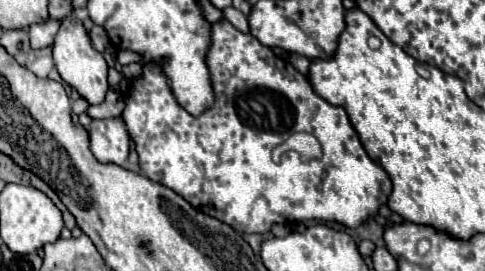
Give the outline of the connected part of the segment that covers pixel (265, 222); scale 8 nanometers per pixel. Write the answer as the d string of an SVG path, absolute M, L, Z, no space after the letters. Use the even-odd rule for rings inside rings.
M226 19L210 25L206 65L214 89L214 105L198 117L186 113L186 109L182 109L174 99L174 93L170 93L164 65L166 59L144 63L142 75L130 81L132 93L124 95L126 107L122 111L122 119L136 145L140 171L152 181L174 189L198 211L218 217L242 233L266 233L276 223L308 219L336 221L346 227L358 227L368 217L374 217L378 207L386 203L392 189L390 177L368 157L346 117L346 111L316 95L310 81L302 73L298 73L288 61L276 57L270 47L260 45L260 41L252 35L238 31ZM290 129L316 135L322 143L324 157L308 163L302 163L300 157L288 161L288 165L284 165L284 159L274 163L270 159L272 149L290 137Z

